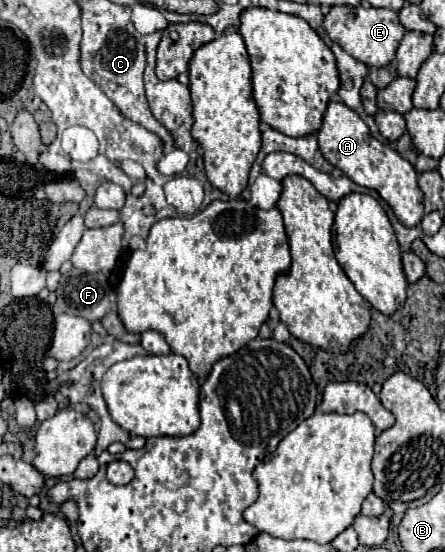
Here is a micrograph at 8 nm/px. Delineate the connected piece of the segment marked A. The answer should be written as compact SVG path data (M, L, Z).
M329 102L327 112L323 116L323 126L317 132L319 150L327 162L335 168L341 168L355 184L365 188L375 188L379 196L393 208L397 218L407 226L413 228L423 218L423 194L417 186L417 172L415 168L405 162L389 144L379 142L369 134L367 124L353 114L343 102Z

